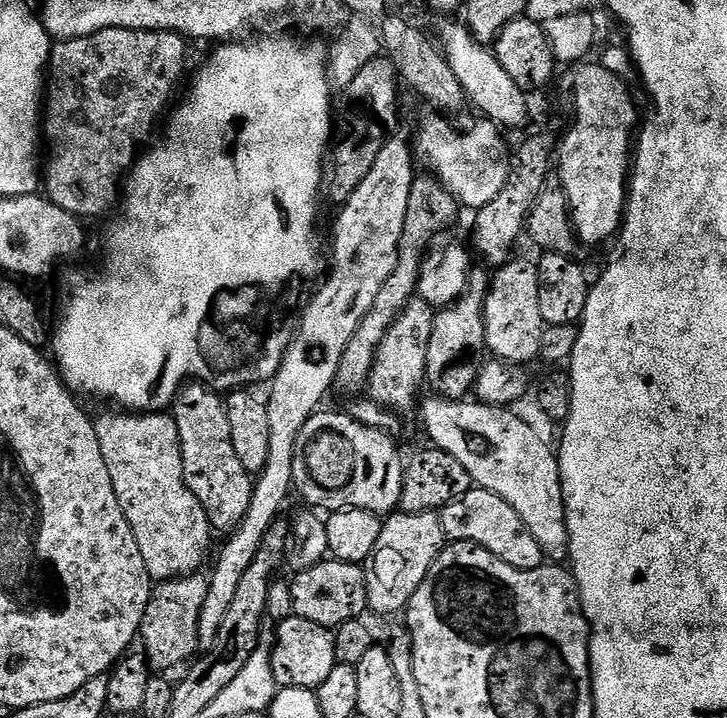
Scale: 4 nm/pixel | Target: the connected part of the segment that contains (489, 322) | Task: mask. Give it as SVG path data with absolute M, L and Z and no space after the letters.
M513 260L501 263L490 280L490 291L484 299L486 348L493 357L509 364L528 366L540 355L540 343L546 327L540 305L540 274L535 263Z

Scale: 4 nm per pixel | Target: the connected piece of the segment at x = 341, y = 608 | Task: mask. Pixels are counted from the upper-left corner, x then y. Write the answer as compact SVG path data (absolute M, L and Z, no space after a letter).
M335 558L321 559L303 572L295 573L291 581L292 615L306 618L306 622L318 622L323 628L335 630L340 624L359 620L369 611L366 594L365 569L358 564L347 564Z

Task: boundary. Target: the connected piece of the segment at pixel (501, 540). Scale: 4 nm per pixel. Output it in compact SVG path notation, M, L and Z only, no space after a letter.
M474 486L462 498L440 509L438 515L442 530L449 541L468 540L490 550L490 554L502 558L502 562L518 570L534 570L545 563L542 546L534 542L534 534L530 534L522 518L514 514L514 506L510 506L510 502L502 502L498 494L490 494L490 490Z

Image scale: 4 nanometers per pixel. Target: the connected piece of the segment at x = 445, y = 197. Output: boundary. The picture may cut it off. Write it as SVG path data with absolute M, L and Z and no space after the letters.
M417 178L410 190L410 204L406 206L406 220L400 239L400 253L390 278L386 278L386 286L378 290L378 298L374 298L374 306L362 318L358 330L354 330L354 338L346 346L346 354L342 354L342 362L338 366L336 384L356 392L369 383L371 368L374 366L375 354L379 344L386 337L387 331L395 324L395 320L418 292L420 282L420 265L433 243L434 237L445 231L447 224L456 220L458 205L455 198L444 189L444 185L435 178Z

